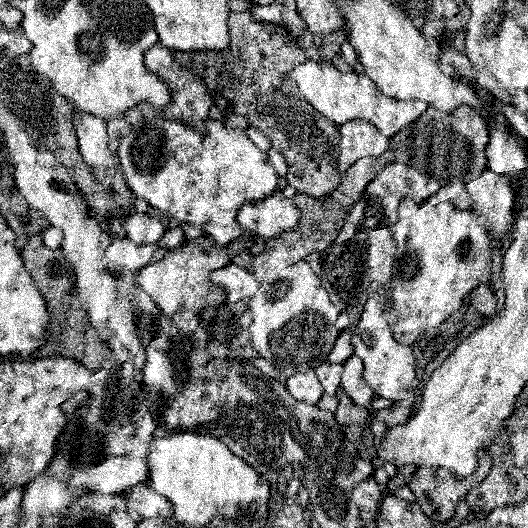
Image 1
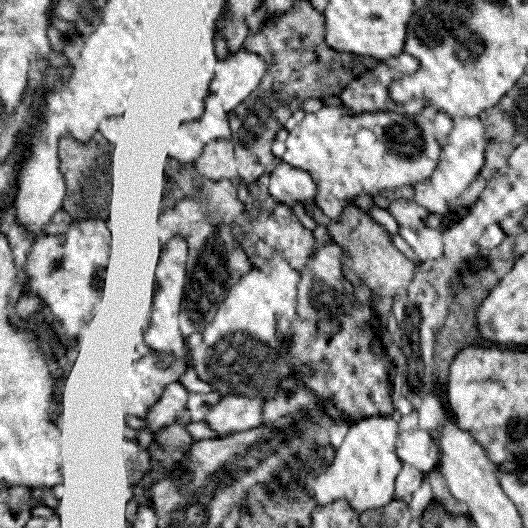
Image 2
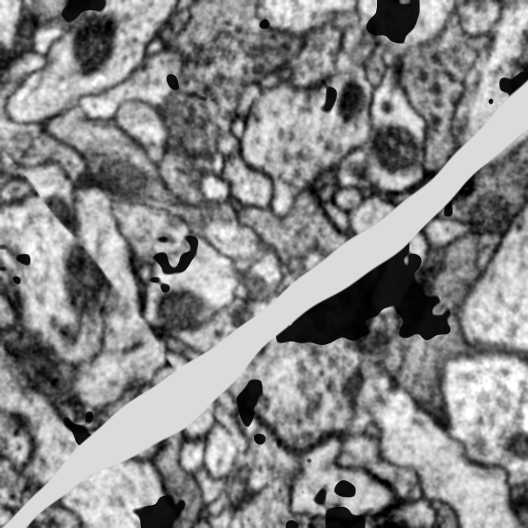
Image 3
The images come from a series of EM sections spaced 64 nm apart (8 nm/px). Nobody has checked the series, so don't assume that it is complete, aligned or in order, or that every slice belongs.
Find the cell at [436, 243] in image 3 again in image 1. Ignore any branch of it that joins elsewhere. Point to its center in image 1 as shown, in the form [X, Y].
[52, 237]

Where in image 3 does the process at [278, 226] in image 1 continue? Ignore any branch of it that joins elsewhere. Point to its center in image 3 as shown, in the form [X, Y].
[250, 189]

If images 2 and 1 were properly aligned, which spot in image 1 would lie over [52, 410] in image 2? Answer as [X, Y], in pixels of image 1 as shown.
[421, 405]

